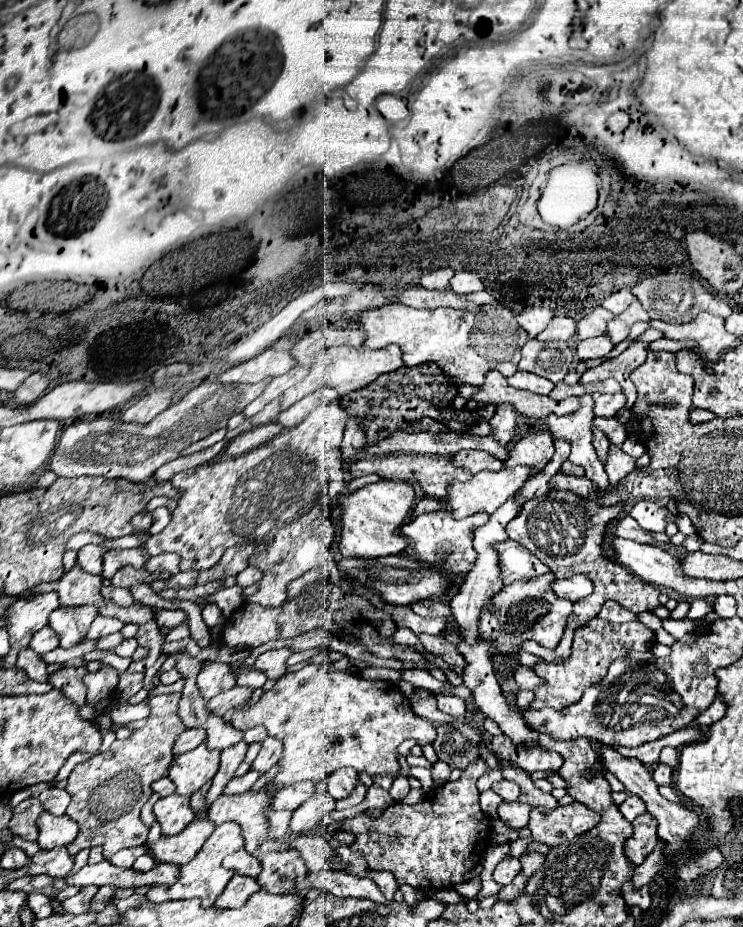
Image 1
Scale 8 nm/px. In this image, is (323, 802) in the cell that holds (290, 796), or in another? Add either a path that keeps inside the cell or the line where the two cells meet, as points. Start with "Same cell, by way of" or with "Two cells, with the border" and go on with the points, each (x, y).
Two cells, with the border (292, 812), (301, 807), (303, 803), (308, 802), (310, 798), (313, 798), (313, 795), (316, 795), (320, 788)

